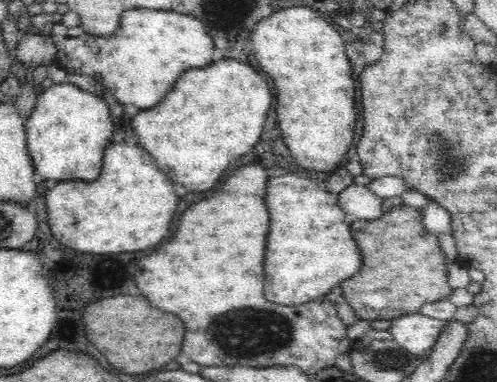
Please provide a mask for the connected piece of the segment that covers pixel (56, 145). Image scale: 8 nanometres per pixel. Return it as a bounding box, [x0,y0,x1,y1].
[25,81,114,181]

